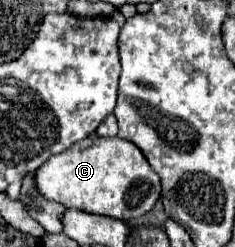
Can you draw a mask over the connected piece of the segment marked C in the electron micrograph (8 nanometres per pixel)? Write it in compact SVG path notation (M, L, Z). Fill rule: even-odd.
M84 138L82 142L76 142L64 154L52 154L38 170L36 170L36 186L48 200L58 200L60 204L74 206L92 214L102 214L110 218L118 218L124 222L130 222L134 218L144 216L152 206L158 202L162 186L160 178L154 170L150 170L150 164L142 150L126 140L116 138Z

